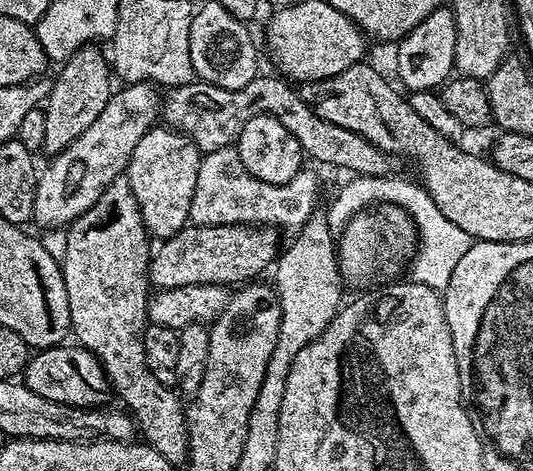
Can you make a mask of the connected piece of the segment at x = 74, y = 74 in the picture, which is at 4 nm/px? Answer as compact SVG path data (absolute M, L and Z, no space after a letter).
M91 43L80 47L69 59L61 62L58 78L53 78L50 94L46 96L44 108L46 118L44 119L44 143L41 152L53 155L64 151L72 139L80 139L84 131L108 107L112 96L110 81L112 82L112 65L101 53L97 44Z

